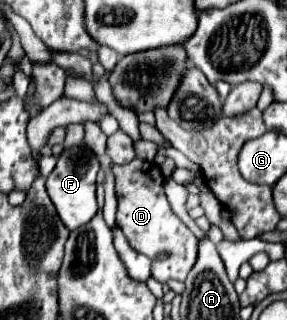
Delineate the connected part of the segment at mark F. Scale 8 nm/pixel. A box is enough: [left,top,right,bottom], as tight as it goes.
[46,143,100,231]

